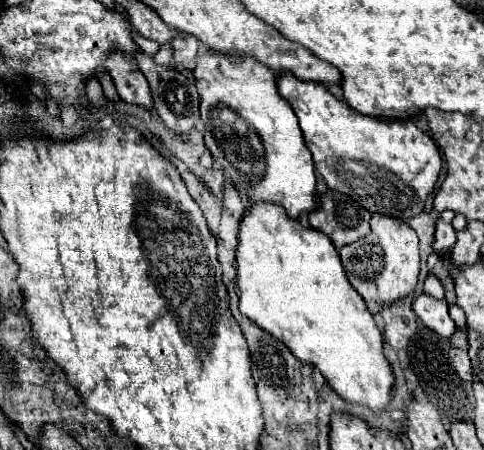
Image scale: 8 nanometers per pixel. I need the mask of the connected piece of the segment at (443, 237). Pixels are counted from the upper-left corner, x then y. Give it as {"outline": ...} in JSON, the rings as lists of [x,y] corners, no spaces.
{"outline":[[[442,219],[436,223],[436,243],[434,249],[442,251],[442,249],[452,249],[456,243],[456,235],[452,233],[452,223],[444,223]]]}

